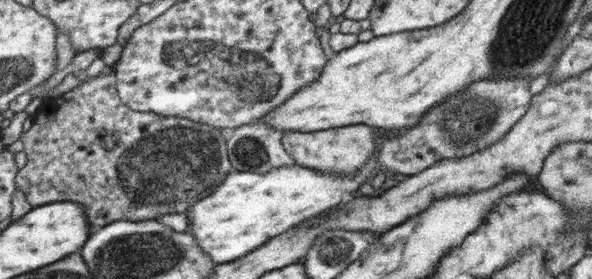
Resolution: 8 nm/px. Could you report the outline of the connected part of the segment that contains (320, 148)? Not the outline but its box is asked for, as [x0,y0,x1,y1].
[281,124,375,174]

